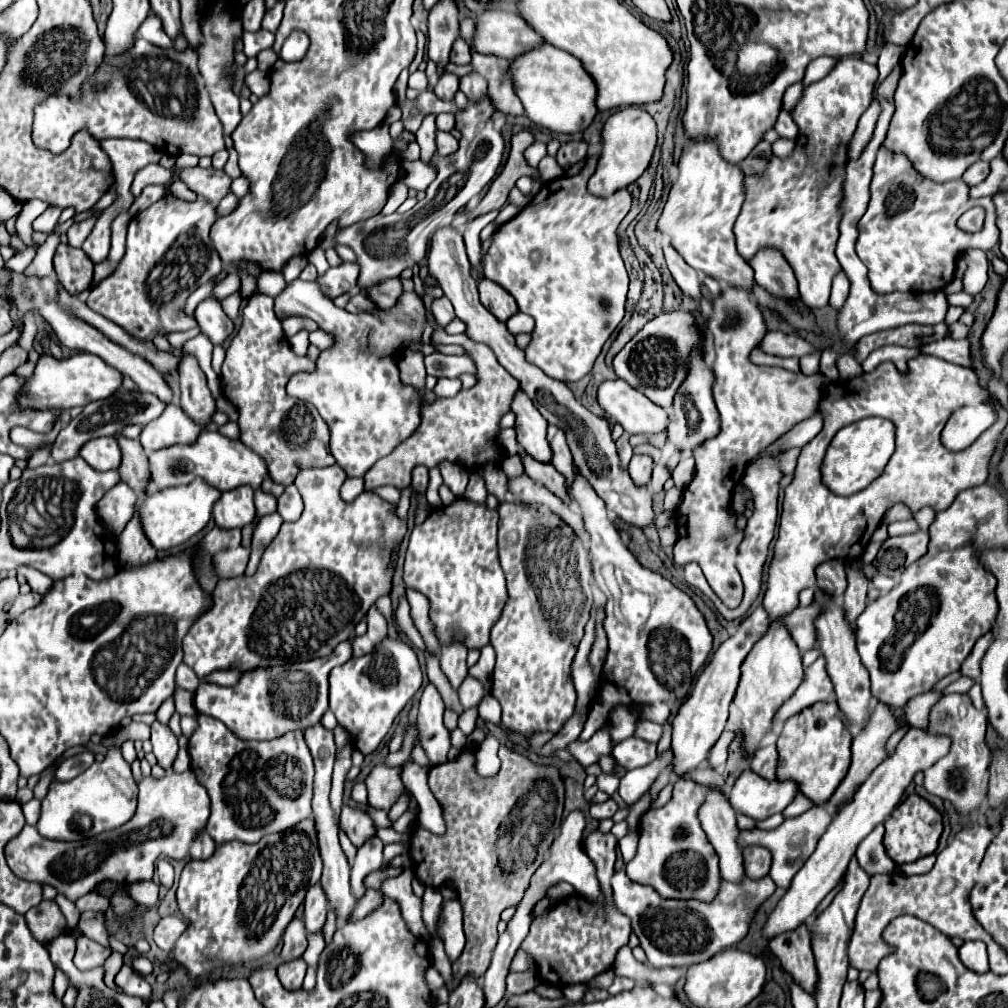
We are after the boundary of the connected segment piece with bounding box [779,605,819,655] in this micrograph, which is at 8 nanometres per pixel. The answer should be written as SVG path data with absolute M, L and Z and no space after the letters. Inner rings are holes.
M809 605L809 607L797 607L795 611L791 611L789 615L779 619L785 625L785 629L789 631L791 639L799 645L801 655L815 645L813 619L817 617L817 613L819 613L819 609L815 605Z

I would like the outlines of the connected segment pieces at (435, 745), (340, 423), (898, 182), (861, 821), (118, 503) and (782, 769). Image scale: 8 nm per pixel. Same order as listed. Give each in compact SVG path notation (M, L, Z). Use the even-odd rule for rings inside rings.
M425 687L423 699L419 705L417 725L421 731L421 745L429 755L433 765L445 763L447 753L451 749L449 729L443 727L443 699L435 687Z
M301 279L287 285L287 289L275 299L275 313L280 320L294 315L305 315L313 319L319 329L329 331L335 335L335 345L321 351L317 359L317 369L313 373L297 373L287 383L287 393L307 401L317 407L319 415L325 419L325 423L331 429L331 453L335 455L337 463L345 469L347 477L363 477L369 467L375 465L381 457L389 455L401 441L405 441L419 423L419 397L417 389L405 387L399 381L399 369L397 369L397 351L403 341L419 341L423 333L425 313L423 313L423 301L417 293L403 293L399 305L395 305L389 311L383 311L381 315L351 315L345 309L339 309L333 305L331 299L321 295L321 289L315 281L305 283Z
M883 147L877 153L871 181L871 201L867 213L859 219L859 237L855 251L859 259L869 269L869 283L875 293L893 291L937 291L943 289L955 271L955 261L967 249L989 251L999 241L999 231L995 225L995 207L991 197L971 199L969 187L957 179L949 183L935 183L919 175L905 159L905 155L895 155ZM971 207L985 207L985 225L979 233L961 233L957 229L957 219Z
M913 727L909 729L909 733L901 739L897 749L857 789L853 801L847 803L833 817L831 825L819 839L815 853L805 861L805 865L793 877L793 881L791 881L787 893L783 895L783 899L779 901L777 909L769 915L769 919L765 923L765 935L769 939L799 927L803 921L807 921L807 917L811 917L815 907L825 899L825 895L831 889L837 887L837 883L845 875L849 861L855 857L857 843L861 843L861 839L865 835L869 835L869 831L873 831L873 827L877 827L877 823L883 823L891 815L893 807L897 807L901 803L903 793L913 783L915 775L919 771L929 769L933 763L937 763L945 753L949 753L949 749L951 749L949 735L933 735L923 729L913 729Z
M127 483L115 485L99 503L97 515L107 525L107 529L118 536L132 518L137 503L137 493L127 487Z
M835 701L815 703L805 711L789 717L777 739L779 765L777 779L793 779L799 783L803 795L807 795L815 805L825 803L833 791L839 787L845 771L849 769L849 755L853 737L841 719L841 709Z

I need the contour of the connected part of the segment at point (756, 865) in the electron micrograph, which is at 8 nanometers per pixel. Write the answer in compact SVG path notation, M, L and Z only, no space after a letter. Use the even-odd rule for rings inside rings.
M747 845L745 847L745 875L749 879L761 879L771 869L773 855L767 847L761 845Z

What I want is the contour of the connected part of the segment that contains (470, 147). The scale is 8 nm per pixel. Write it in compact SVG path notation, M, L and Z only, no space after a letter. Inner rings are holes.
M427 89L413 101L405 99L403 103L399 103L399 107L403 111L401 121L409 133L417 131L425 115L437 115L437 111L453 113L455 129L461 133L459 149L439 163L439 173L435 181L427 187L425 199L421 199L413 209L403 215L375 215L365 223L355 223L353 227L341 229L337 233L337 243L347 243L349 247L353 247L357 253L357 261L361 261L361 277L357 281L355 293L367 293L371 287L383 283L385 279L399 277L407 267L415 267L415 263L419 265L427 257L429 237L433 235L433 231L439 225L449 223L455 213L463 205L467 205L469 199L483 191L483 187L497 175L505 153L505 139L501 131L495 129L491 119L497 109L493 107L493 99L489 99L489 93L485 93L477 101L469 101L465 109L457 109L455 101L437 99L437 95Z

